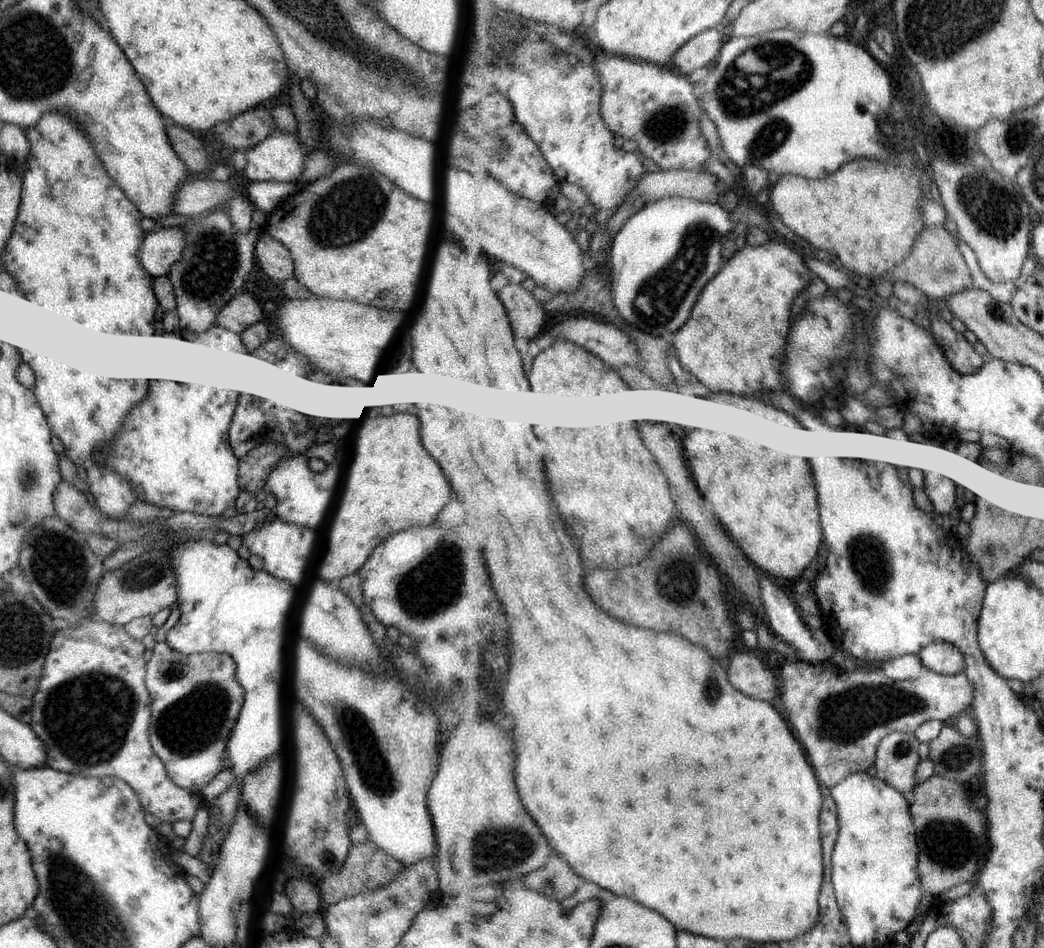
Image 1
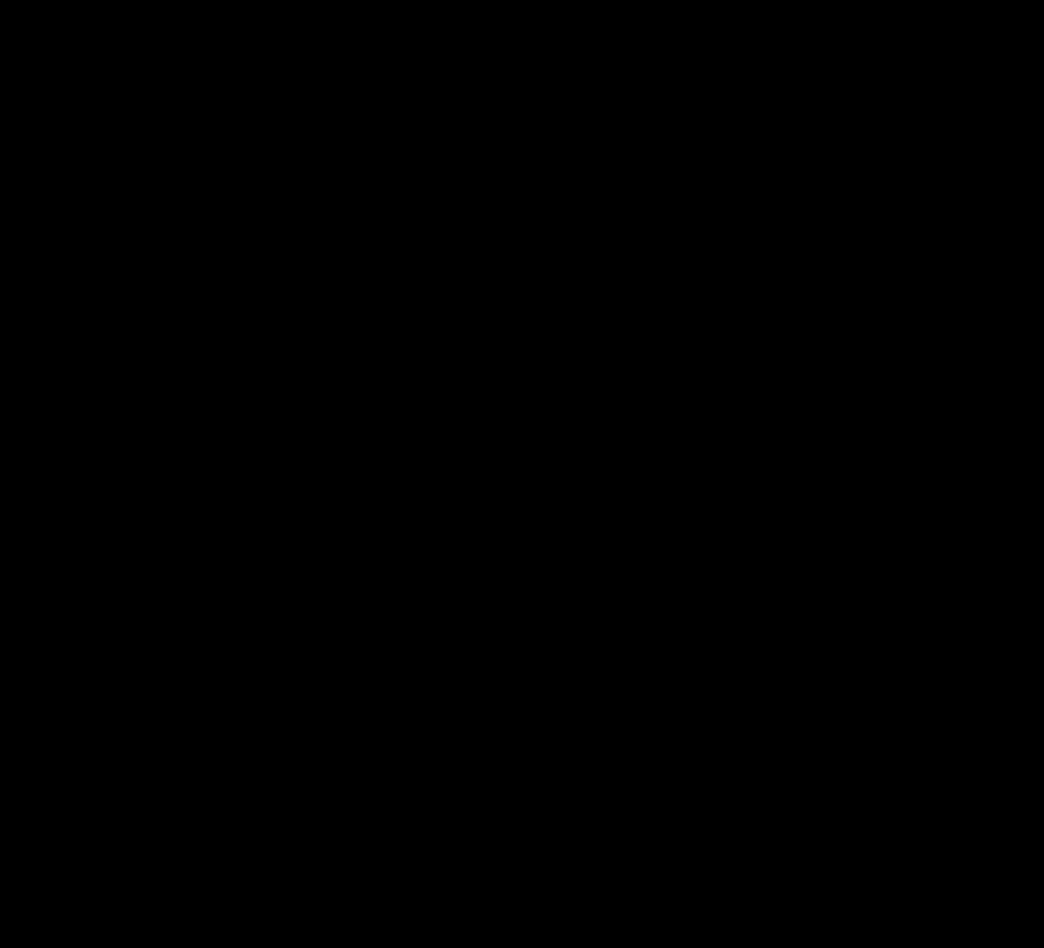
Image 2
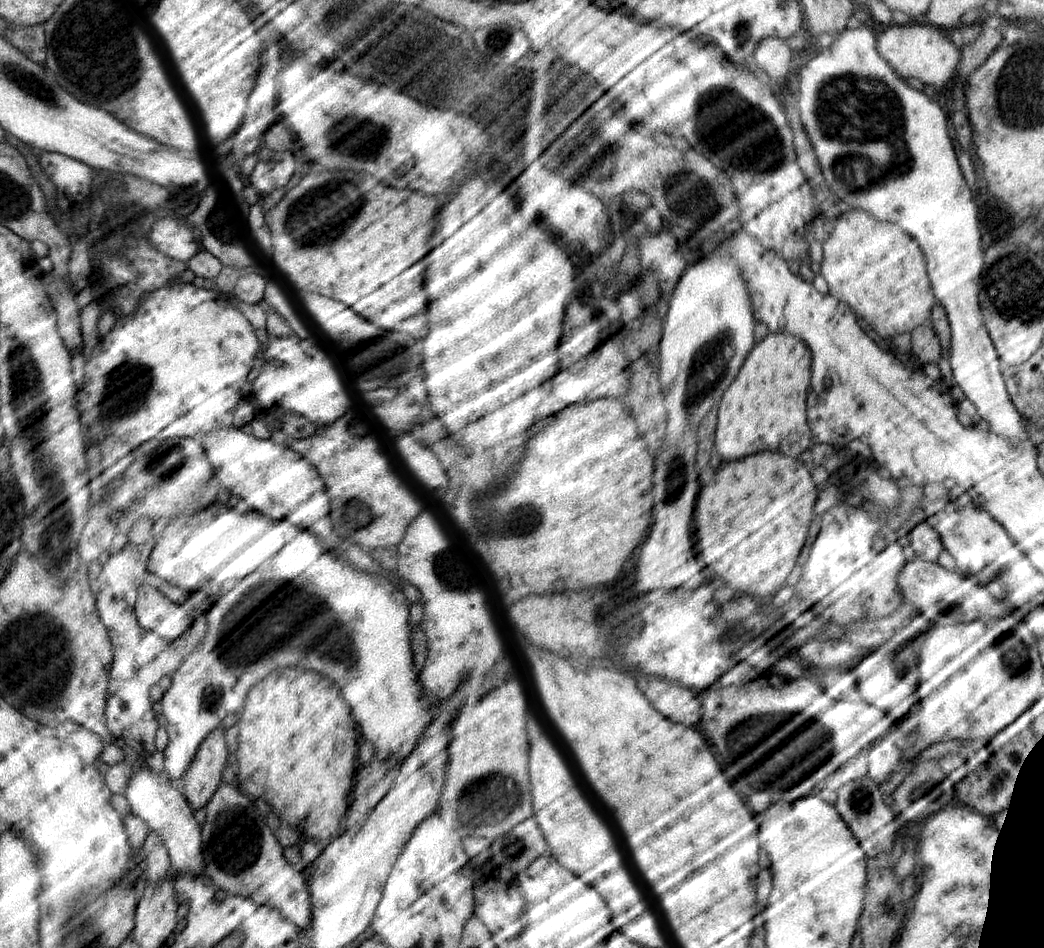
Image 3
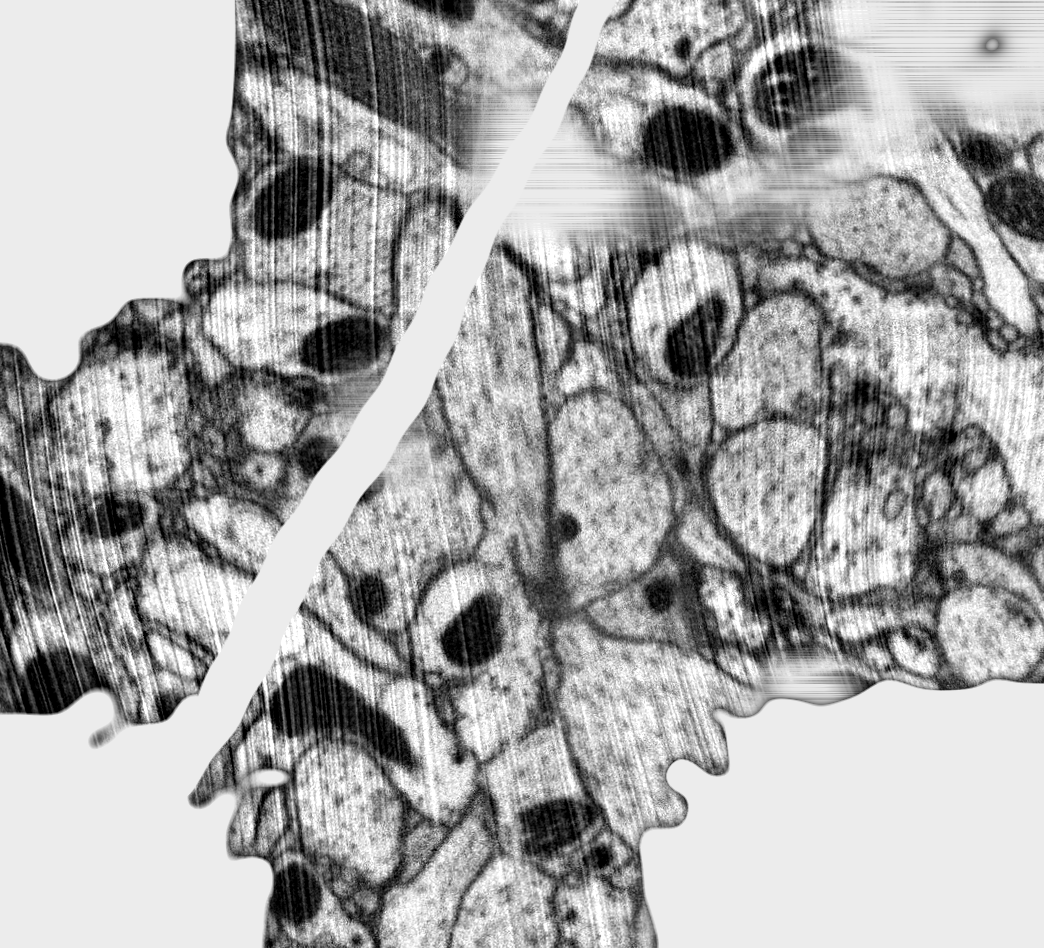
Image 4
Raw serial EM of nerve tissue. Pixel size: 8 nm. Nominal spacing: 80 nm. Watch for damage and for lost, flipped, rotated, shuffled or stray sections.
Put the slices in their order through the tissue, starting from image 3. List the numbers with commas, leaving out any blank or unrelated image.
3, 4, 1

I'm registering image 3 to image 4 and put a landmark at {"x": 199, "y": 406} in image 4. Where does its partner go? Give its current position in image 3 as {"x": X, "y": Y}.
{"x": 264, "y": 360}

